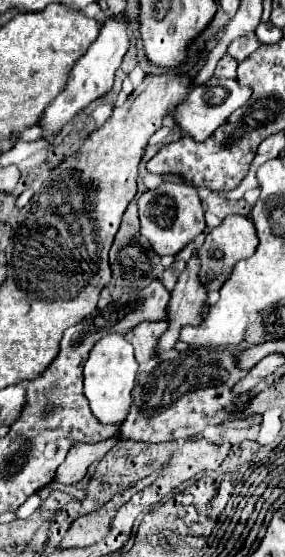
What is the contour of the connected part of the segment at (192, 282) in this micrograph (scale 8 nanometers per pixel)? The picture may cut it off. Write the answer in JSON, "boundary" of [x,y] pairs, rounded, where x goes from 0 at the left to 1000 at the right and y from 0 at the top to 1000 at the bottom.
{"boundary":[[[691,454],[663,465],[649,487],[628,494],[614,519],[600,522],[600,540],[586,551],[586,594],[558,609],[558,634],[586,634],[614,623],[628,594],[649,583],[691,583],[712,576],[712,551],[726,548],[726,515],[698,501],[705,469]]]}

